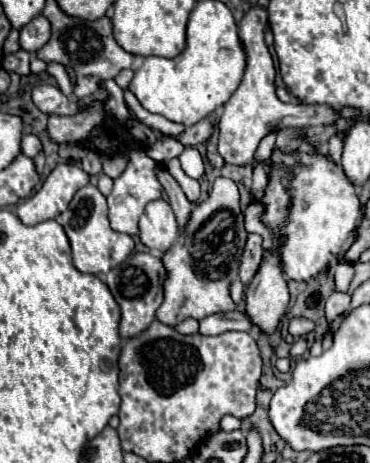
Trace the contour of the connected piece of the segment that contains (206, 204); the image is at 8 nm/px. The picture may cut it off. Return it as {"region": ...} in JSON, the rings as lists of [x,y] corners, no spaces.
{"region":[[[219,177],[213,183],[209,199],[195,205],[185,231],[181,231],[173,249],[163,255],[169,279],[163,285],[165,299],[157,309],[157,319],[175,327],[189,317],[201,321],[213,313],[235,311],[235,303],[229,297],[229,285],[237,279],[245,239],[247,231],[243,227],[243,213],[239,209],[237,185],[231,179]]]}

